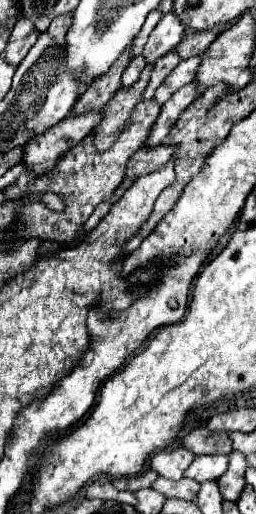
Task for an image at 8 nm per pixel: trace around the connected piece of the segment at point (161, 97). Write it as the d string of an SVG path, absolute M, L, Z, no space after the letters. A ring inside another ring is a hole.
M200 56L182 60L182 62L166 76L166 80L162 82L162 86L156 90L154 100L156 100L160 106L164 106L164 104L172 98L172 94L174 94L178 88L182 88L182 86L186 86L186 84L190 84L190 82L194 80L198 64L200 64Z

